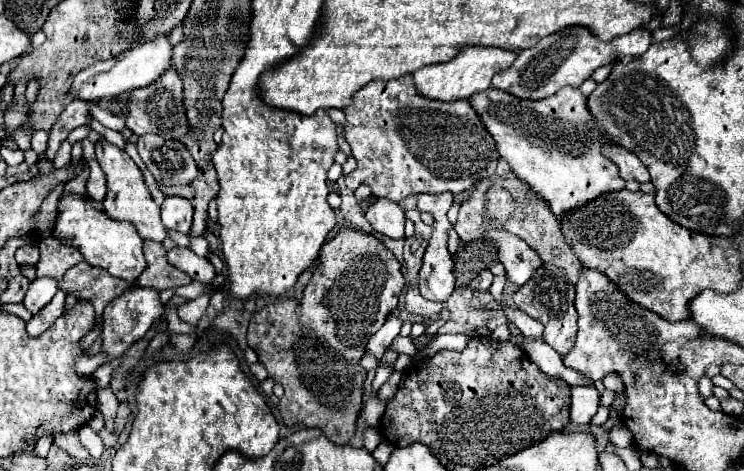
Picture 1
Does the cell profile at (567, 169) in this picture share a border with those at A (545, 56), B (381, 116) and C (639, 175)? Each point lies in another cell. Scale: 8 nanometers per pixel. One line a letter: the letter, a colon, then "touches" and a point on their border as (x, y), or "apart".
A: touches (532, 99)
B: touches (484, 126)
C: touches (610, 160)

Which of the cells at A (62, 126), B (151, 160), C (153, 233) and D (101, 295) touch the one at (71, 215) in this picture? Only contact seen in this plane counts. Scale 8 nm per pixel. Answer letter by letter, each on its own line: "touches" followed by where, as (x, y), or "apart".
A: apart
B: apart
C: touches (123, 220)
D: touches (107, 271)

